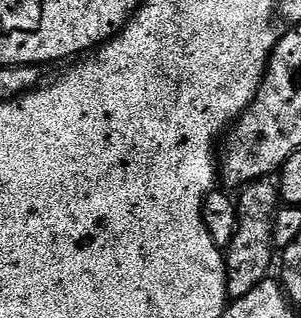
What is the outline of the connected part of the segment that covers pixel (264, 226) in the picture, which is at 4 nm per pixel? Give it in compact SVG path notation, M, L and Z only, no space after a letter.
M262 177L242 186L237 193L239 206L239 226L237 235L233 235L233 243L225 250L225 279L227 280L228 298L244 297L253 291L262 281L268 280L271 269L271 253L273 254L273 223L275 212L281 208L279 186L271 177Z

